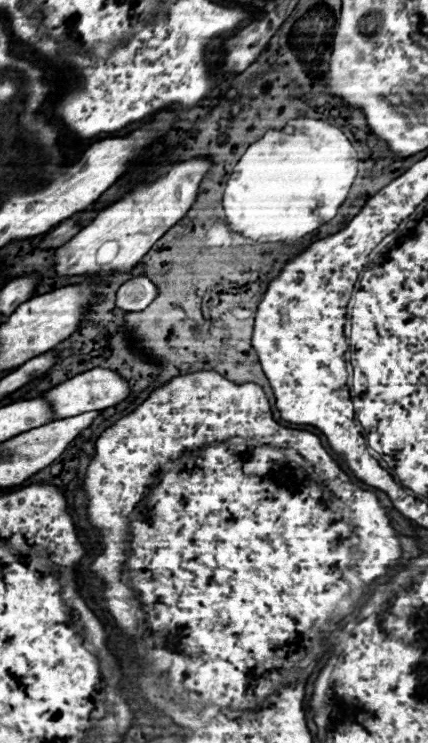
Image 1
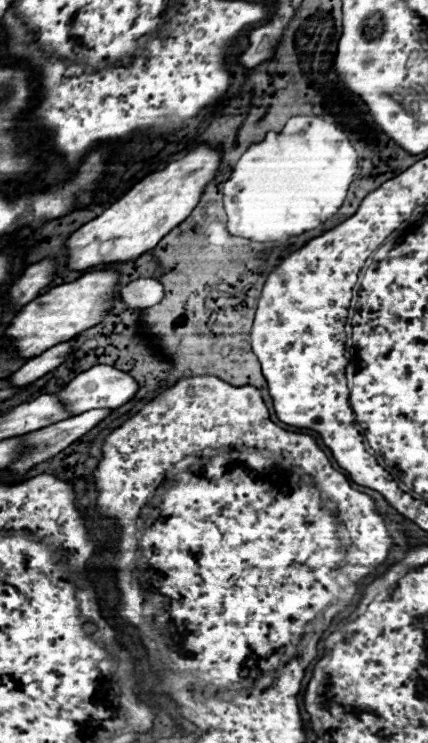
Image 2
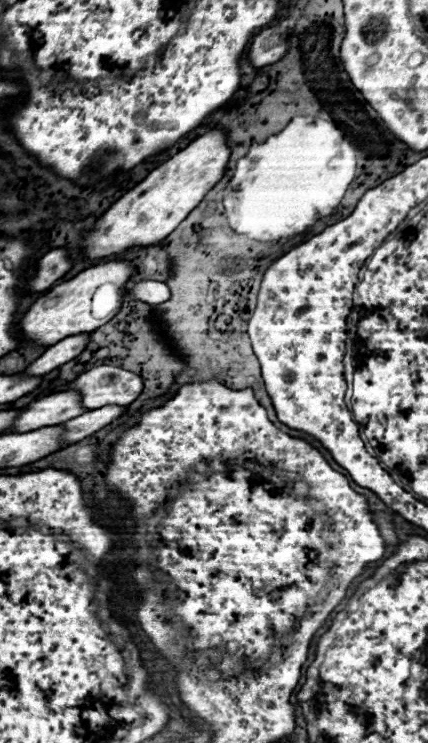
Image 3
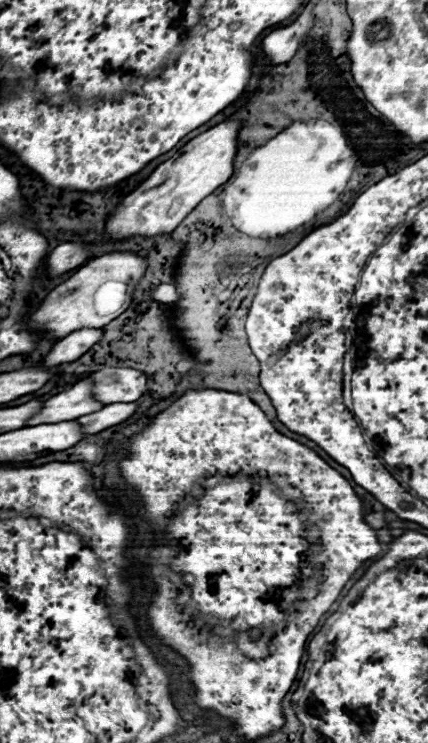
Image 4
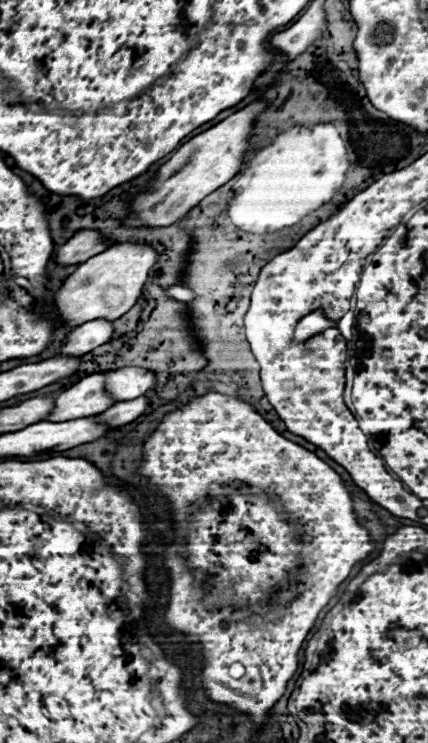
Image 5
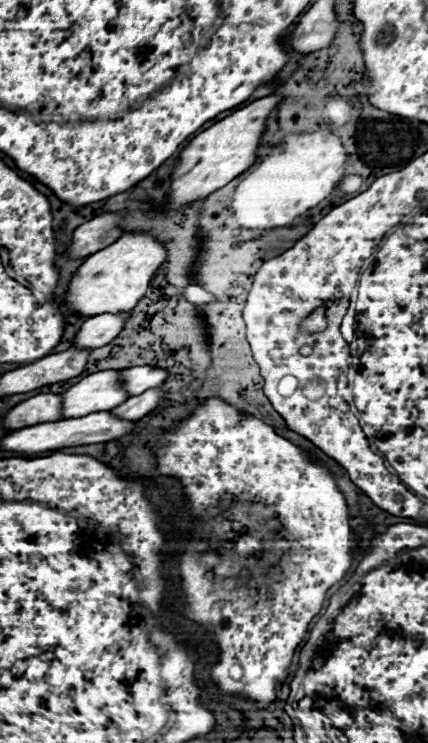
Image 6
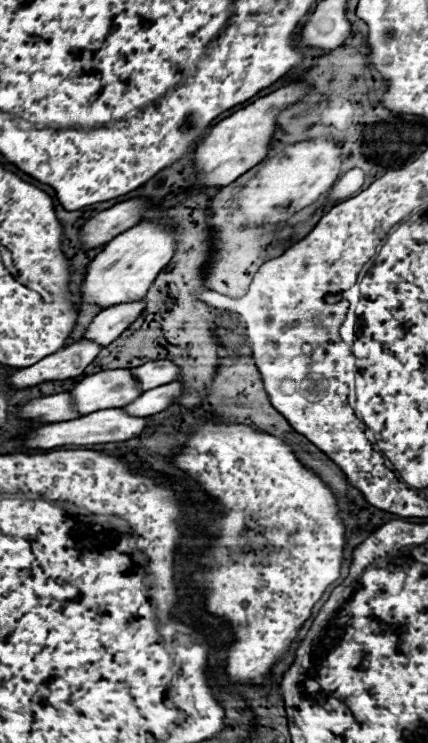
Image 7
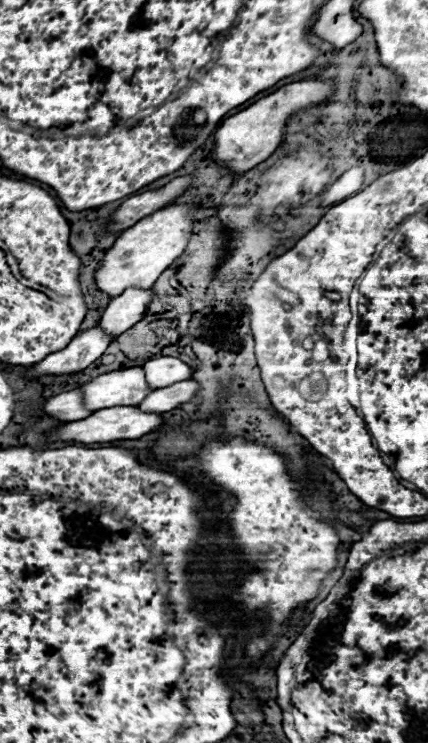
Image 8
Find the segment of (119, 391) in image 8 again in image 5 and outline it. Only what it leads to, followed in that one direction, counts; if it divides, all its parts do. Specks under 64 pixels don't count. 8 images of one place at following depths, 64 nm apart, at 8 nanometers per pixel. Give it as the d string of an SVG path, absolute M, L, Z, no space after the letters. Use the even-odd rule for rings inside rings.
M90 374L82 378L72 388L56 396L56 406L48 416L50 422L62 422L64 418L84 418L90 414L100 414L114 406L114 400L106 392L106 374Z

